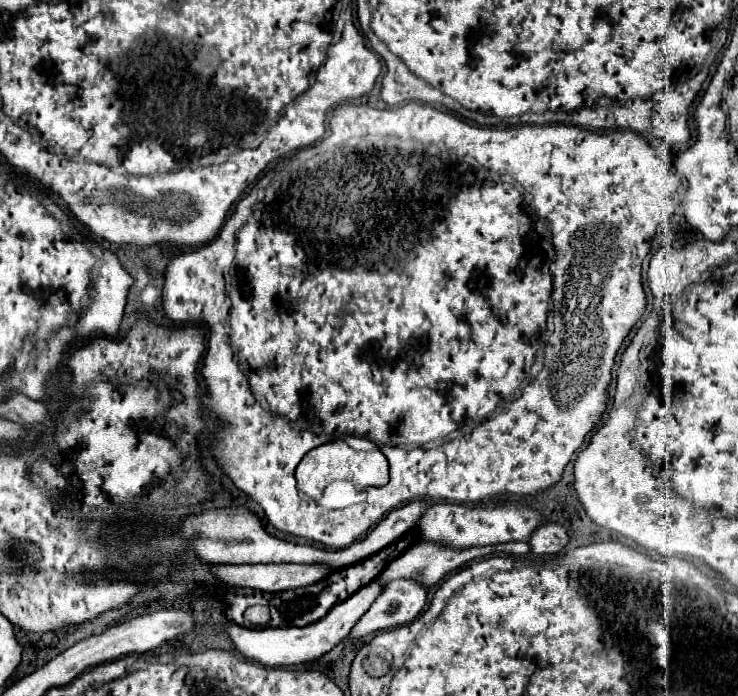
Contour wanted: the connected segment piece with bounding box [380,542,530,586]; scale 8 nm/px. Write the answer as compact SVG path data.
M506 542L506 544L496 544L496 546L462 548L462 550L444 548L444 544L418 544L418 546L410 548L406 554L402 554L400 558L392 560L392 562L384 568L384 572L380 574L380 578L382 578L384 582L390 582L390 580L394 580L394 578L414 578L414 580L420 580L420 582L426 584L426 586L434 586L434 584L438 584L446 574L454 572L456 568L468 564L470 560L484 558L484 556L490 556L490 554L526 556L526 554L530 554L530 548L528 548L528 542Z

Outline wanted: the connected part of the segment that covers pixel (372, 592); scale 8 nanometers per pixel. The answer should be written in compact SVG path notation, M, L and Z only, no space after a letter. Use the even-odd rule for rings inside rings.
M372 580L372 584L366 584L364 588L360 588L360 592L354 592L348 600L342 600L340 604L336 604L316 624L308 624L308 626L302 626L302 628L298 628L298 626L288 628L286 626L286 628L250 630L250 628L242 628L238 624L230 624L230 626L226 626L226 634L236 644L236 650L246 658L252 658L252 660L258 660L264 666L276 666L276 668L296 666L296 664L320 658L322 654L332 650L342 638L346 638L350 634L350 630L354 628L354 624L374 604L376 596L380 596L382 590L384 590L384 584L380 580Z

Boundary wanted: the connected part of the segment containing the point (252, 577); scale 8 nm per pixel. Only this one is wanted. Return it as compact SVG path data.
M218 564L214 566L214 574L216 578L224 580L226 584L234 584L234 586L248 586L248 588L256 588L256 590L264 590L264 592L282 592L286 588L298 588L298 586L310 586L316 580L324 580L324 576L328 576L332 572L332 568L328 564L242 564L242 566L226 566L226 564Z

